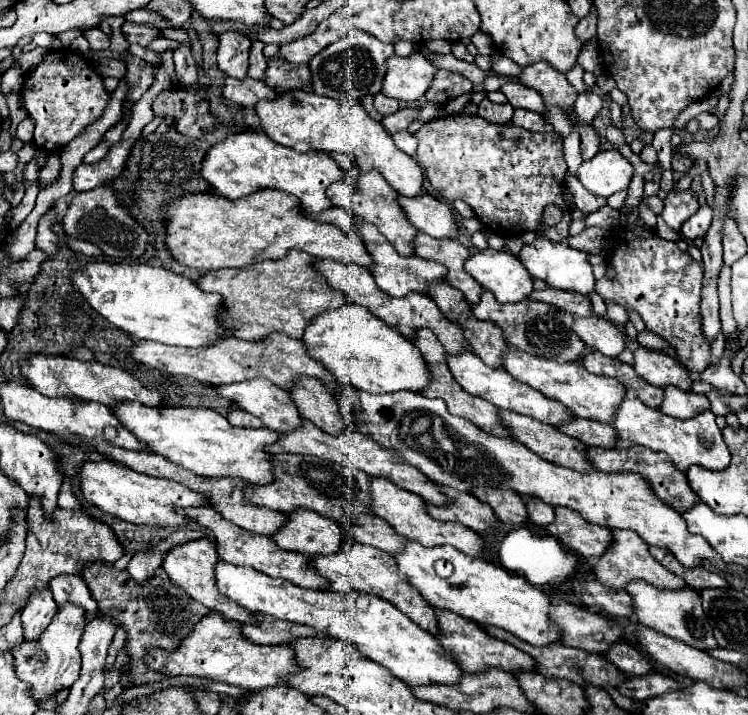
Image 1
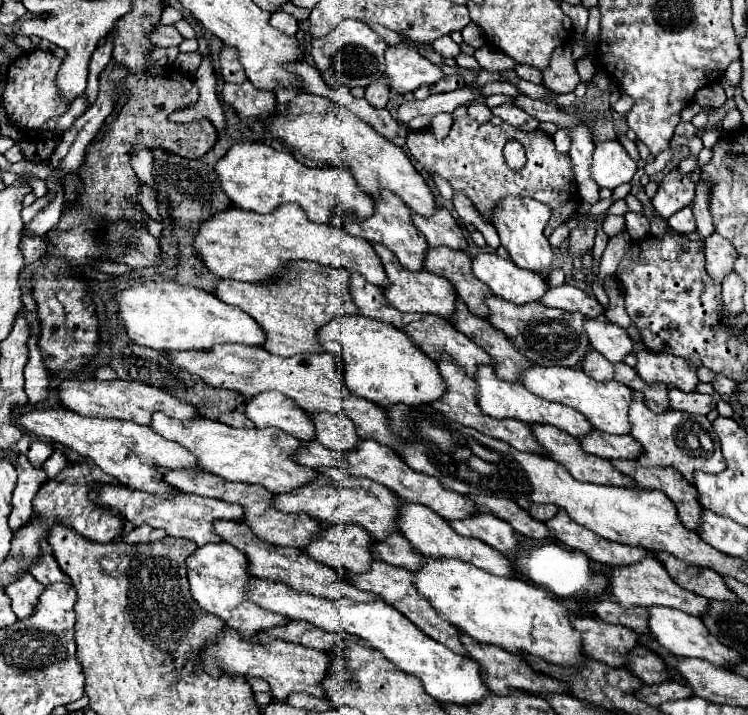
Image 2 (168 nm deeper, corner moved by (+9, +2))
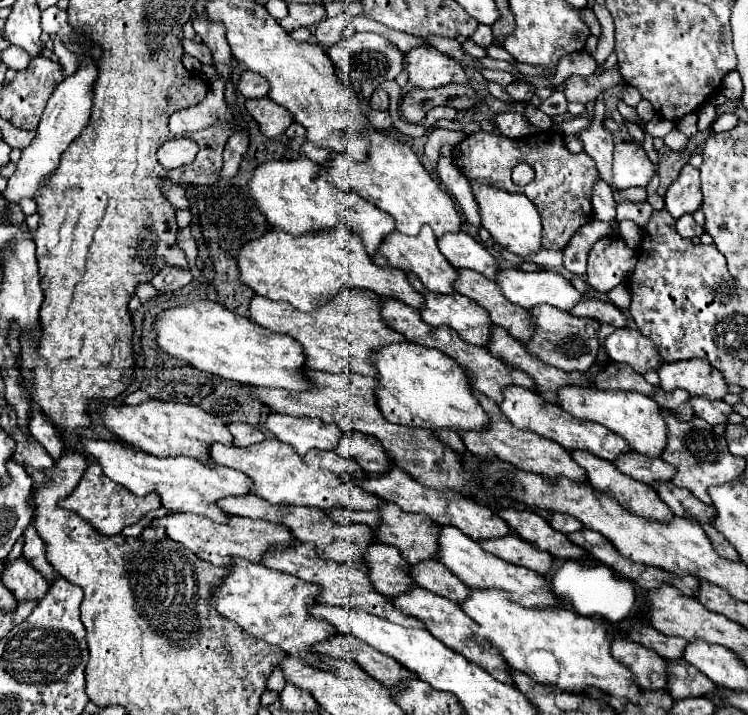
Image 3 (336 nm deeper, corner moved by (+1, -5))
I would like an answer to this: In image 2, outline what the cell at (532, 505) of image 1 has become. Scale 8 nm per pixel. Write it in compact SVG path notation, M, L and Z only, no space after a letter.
M532 504L530 516L534 516L534 518L540 520L540 522L548 522L550 518L556 516L558 510L560 510L560 508L554 506L554 504Z

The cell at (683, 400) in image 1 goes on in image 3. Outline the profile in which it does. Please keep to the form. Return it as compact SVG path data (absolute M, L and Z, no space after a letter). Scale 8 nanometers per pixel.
M690 397L690 407L694 409L694 415L704 419L710 425L716 423L728 423L728 415L732 413L732 407L724 401L708 401L700 397Z

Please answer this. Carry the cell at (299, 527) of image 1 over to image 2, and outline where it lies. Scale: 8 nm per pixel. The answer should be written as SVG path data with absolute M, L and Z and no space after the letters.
M354 524L328 526L328 530L304 548L314 560L338 570L362 574L370 570L374 554L370 552L372 538L368 532Z

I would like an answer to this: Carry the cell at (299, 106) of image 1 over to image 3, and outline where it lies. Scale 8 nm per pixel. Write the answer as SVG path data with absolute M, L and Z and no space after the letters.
M372 131L368 135L370 151L362 163L354 163L344 153L336 153L336 157L332 157L328 165L330 183L336 183L340 189L354 189L360 197L364 197L378 209L390 213L396 219L396 229L400 233L416 235L422 225L430 225L436 237L442 237L448 231L460 231L460 215L454 207L454 201L428 175L416 153L408 145L386 133Z

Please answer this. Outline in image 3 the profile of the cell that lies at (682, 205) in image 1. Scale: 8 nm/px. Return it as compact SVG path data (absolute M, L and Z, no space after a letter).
M684 165L678 179L666 191L666 211L680 219L686 213L694 213L702 205L700 193L700 171L692 165Z

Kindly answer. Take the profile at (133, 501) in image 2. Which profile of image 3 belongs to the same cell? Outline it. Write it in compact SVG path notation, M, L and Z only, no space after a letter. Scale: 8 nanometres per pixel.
M170 513L164 517L156 517L150 521L154 529L166 527L166 535L192 553L196 553L200 559L212 563L212 565L228 565L232 557L242 557L252 563L260 563L264 551L268 549L270 543L280 543L280 545L290 545L294 541L292 533L280 525L280 523L270 523L264 519L248 519L242 515L230 515L226 523L214 523L206 517L200 515L190 515L190 513Z

